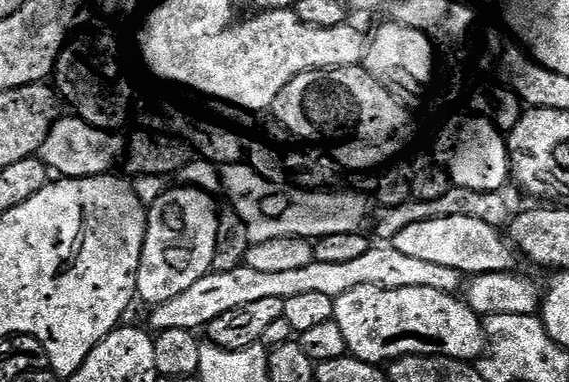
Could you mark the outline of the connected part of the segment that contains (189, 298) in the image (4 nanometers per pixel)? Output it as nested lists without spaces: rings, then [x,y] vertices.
[[[374,245],[364,257],[355,261],[345,261],[343,265],[326,265],[313,261],[306,265],[306,269],[290,269],[287,273],[261,273],[259,269],[250,269],[246,265],[240,266],[230,272],[216,272],[204,275],[186,293],[180,293],[166,303],[159,303],[151,308],[152,316],[149,317],[147,326],[153,332],[159,333],[166,329],[186,329],[187,331],[199,332],[207,328],[222,313],[230,313],[242,309],[242,305],[254,305],[254,301],[266,301],[269,297],[279,299],[289,299],[298,297],[298,293],[326,293],[326,297],[336,299],[342,293],[356,291],[360,287],[383,287],[387,290],[394,289],[438,289],[449,293],[459,292],[459,287],[463,288],[466,283],[464,272],[458,269],[450,269],[444,265],[434,265],[432,261],[418,261],[414,257],[406,257],[406,253],[398,253],[398,249],[391,245]]]

